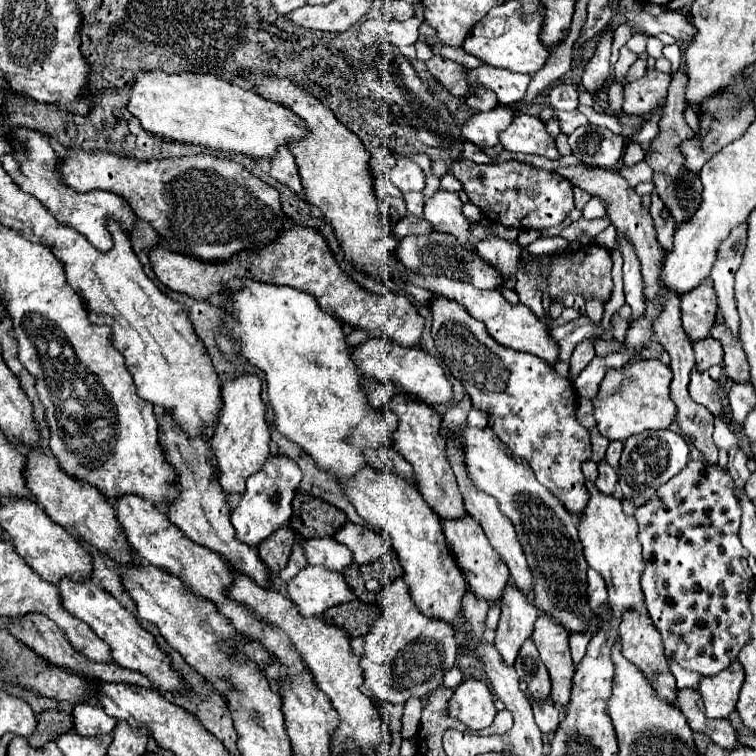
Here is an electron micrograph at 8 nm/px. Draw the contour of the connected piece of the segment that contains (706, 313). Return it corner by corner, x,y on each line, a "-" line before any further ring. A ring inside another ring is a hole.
701,283
699,287
683,293
681,301
681,321
687,337
691,341
705,339
713,327
715,311
717,311
717,293
709,283

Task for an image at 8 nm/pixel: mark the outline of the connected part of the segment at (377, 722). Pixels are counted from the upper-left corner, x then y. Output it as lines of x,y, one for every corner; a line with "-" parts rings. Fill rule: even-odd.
235,573
233,587
229,587
229,597
233,597
239,603
247,605
253,613
257,613
257,617
275,623
277,627
281,627
291,637
293,647
301,653
301,657
305,659
309,671
313,673
317,687
323,693
327,693
327,697
333,703
333,709
339,713
339,725
333,731
333,739
331,739
333,755
343,753
343,743
347,739
353,739
363,755
373,755
375,747
379,743
383,721
381,721
379,711
373,707
371,699
359,691
359,685
363,683
363,671
359,667
361,657
351,655
349,637
345,637
345,633
341,629
323,623
321,617
313,617
313,619
311,617
309,619
301,617
297,613
295,603
285,599
279,591
261,589
255,581
249,581
249,577
239,575
239,573

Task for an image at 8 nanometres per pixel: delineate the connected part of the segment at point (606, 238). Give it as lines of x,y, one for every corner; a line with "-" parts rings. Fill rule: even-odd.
607,227
607,229
603,229
597,237
595,237
595,241
601,245
607,245
607,249
613,249
613,245
615,245
615,229
613,227

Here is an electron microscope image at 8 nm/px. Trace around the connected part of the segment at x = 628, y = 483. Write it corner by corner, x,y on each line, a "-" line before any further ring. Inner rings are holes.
671,429
645,431
625,439
621,453
621,471
619,471
619,485
623,489
625,499
629,499
635,507
643,505
653,493
657,493
657,489
665,481
677,475
687,465
687,461
689,461
689,447
685,439

